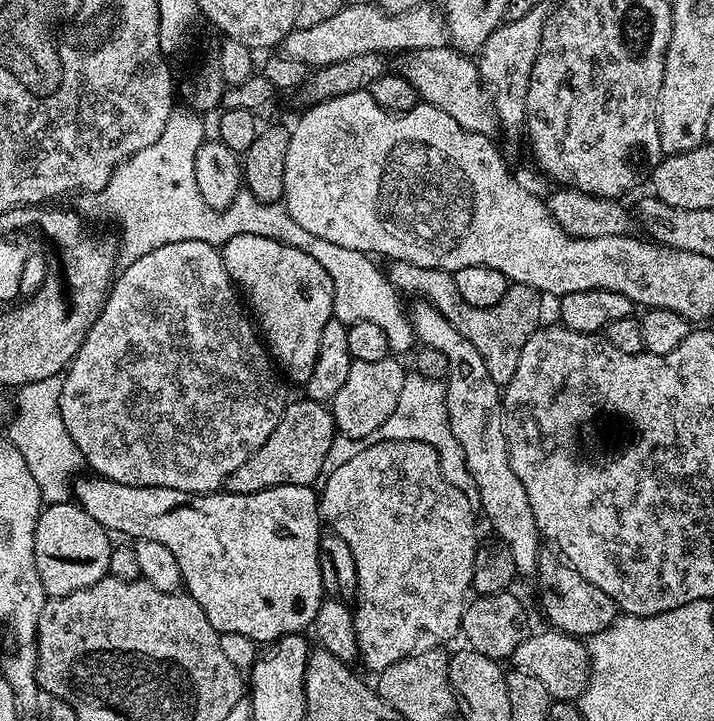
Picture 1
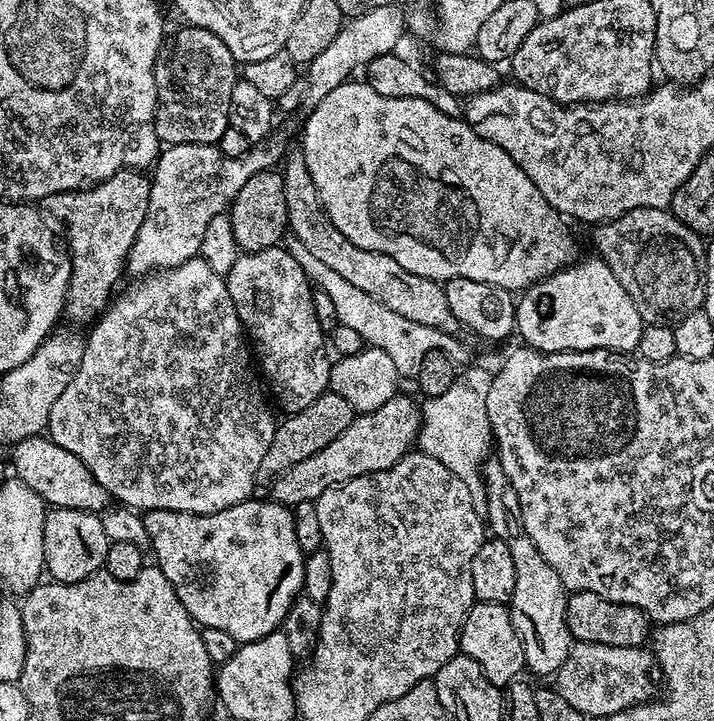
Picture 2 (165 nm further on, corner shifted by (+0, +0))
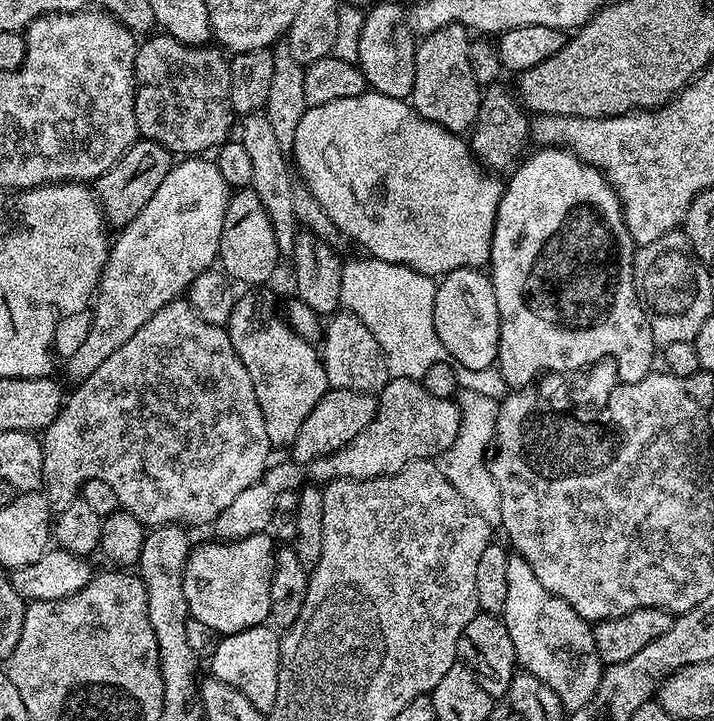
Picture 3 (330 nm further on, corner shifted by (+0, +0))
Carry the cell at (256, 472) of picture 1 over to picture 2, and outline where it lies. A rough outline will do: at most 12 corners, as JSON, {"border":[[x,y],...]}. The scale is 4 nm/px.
{"border":[[331,390],[285,415],[262,458],[267,481],[318,454],[350,426],[350,402]]}

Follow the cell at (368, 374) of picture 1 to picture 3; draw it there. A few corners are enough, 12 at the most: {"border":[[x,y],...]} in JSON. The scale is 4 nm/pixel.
{"border":[[352,312],[327,321],[329,388],[379,394],[384,351]]}

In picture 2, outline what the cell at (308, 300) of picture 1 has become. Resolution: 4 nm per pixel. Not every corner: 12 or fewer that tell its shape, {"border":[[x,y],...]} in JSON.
{"border":[[287,247],[226,279],[281,413],[329,391],[314,288]]}

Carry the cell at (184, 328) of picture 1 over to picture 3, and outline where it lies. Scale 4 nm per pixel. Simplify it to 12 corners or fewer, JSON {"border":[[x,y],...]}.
{"border":[[171,300],[42,432],[87,480],[211,525],[270,467],[227,327]]}

